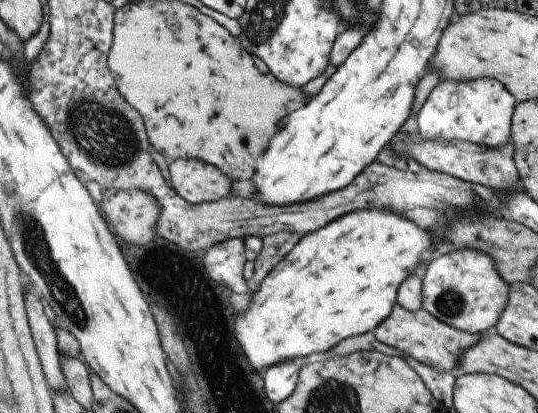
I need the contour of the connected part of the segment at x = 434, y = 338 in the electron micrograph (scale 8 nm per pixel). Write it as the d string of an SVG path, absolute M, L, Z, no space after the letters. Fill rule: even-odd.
M399 305L393 307L391 316L372 333L380 343L395 348L395 350L401 350L404 356L411 356L411 358L435 368L437 372L449 372L449 374L459 368L459 356L463 356L463 352L467 352L467 348L475 346L480 339L480 334L469 334L445 324L425 309L413 312Z

